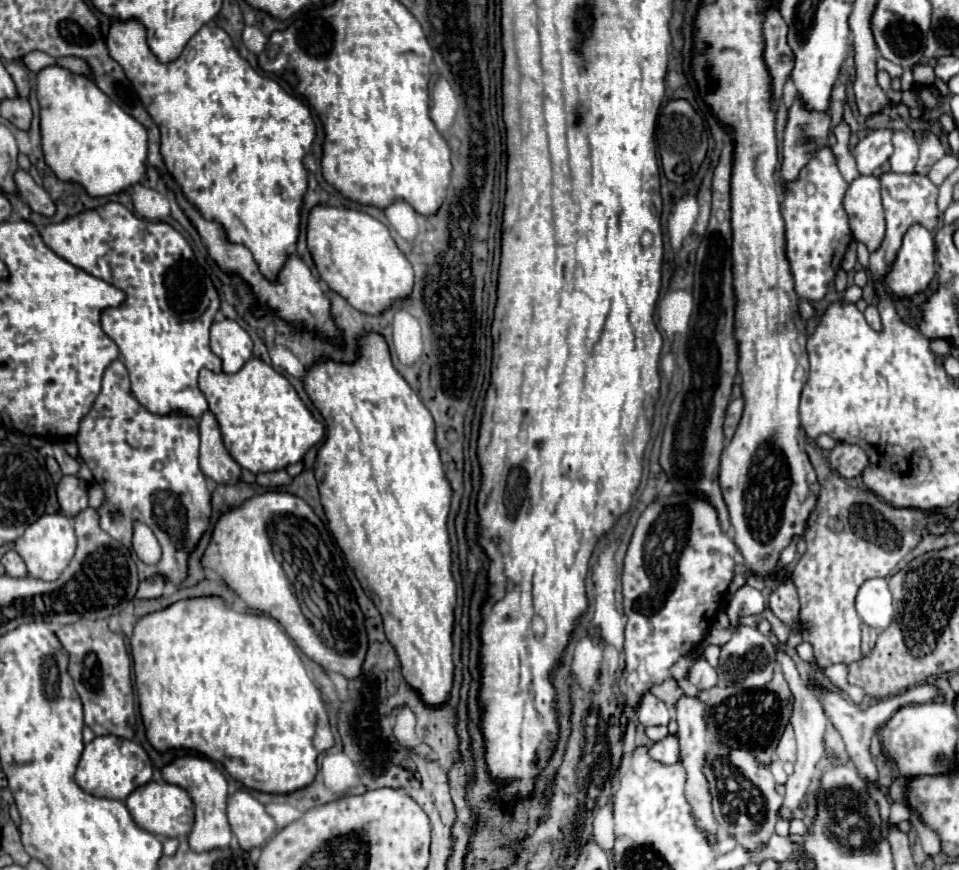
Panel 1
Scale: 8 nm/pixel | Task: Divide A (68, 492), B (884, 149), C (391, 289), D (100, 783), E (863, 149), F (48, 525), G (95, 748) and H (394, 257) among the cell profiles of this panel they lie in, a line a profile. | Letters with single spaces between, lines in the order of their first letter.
A
B E
C H
D G
F

